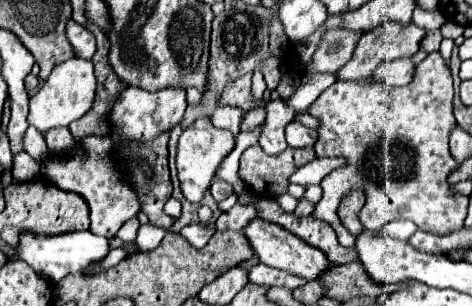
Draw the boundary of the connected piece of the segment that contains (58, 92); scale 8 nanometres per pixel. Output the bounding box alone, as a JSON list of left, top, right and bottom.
[28,58,96,134]

